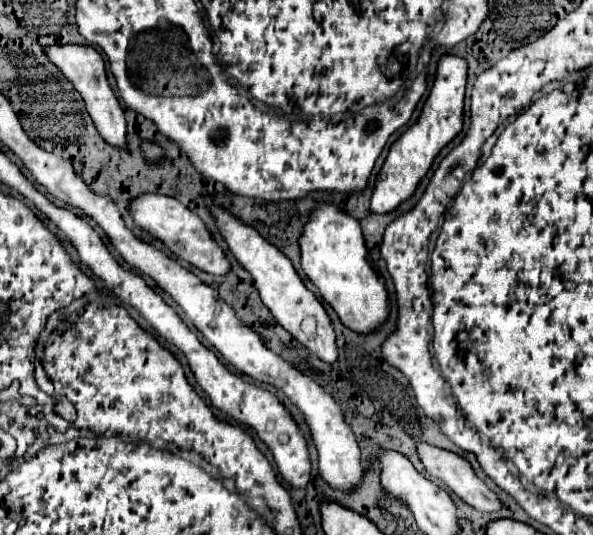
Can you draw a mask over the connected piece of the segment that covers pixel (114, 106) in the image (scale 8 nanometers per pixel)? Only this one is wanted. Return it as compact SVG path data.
M48 46L46 54L64 72L64 76L72 82L72 86L82 94L82 98L86 102L86 110L92 116L100 136L116 148L126 148L126 134L128 132L126 132L124 110L122 110L118 98L114 96L110 84L106 82L102 56L92 46Z

